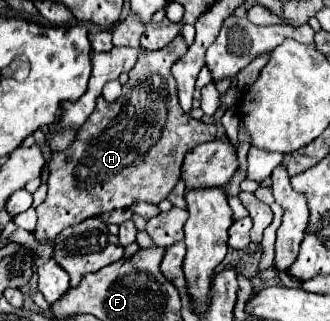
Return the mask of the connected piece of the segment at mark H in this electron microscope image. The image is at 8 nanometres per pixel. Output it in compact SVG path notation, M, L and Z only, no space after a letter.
M183 33L177 35L167 47L149 51L141 47L141 57L137 59L135 67L129 71L129 81L123 85L123 93L115 101L105 101L103 97L97 99L97 107L89 121L77 131L75 141L65 151L53 151L49 161L49 191L47 199L37 207L37 229L35 229L35 241L53 241L63 229L81 223L83 219L95 217L105 211L113 209L127 209L135 201L145 203L161 203L167 199L167 195L173 191L173 187L179 183L179 171L183 157L193 147L213 141L217 137L217 127L193 119L189 113L181 111L175 79L171 77L171 65L185 55L187 43L183 39Z

